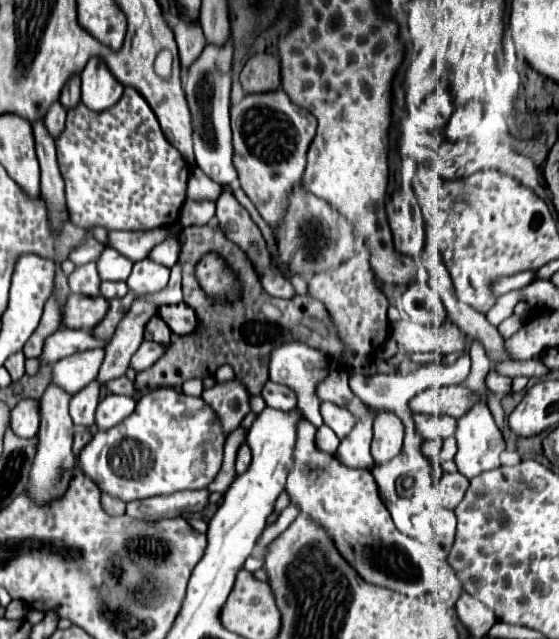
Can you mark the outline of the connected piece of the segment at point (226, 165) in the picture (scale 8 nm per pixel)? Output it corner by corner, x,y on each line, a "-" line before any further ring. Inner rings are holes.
231,40
223,48
215,48
211,44
205,46
203,54
191,66
191,72
183,78
183,90
187,94
189,110
193,116
193,142
195,142
195,158
197,166
219,184
233,184
237,180
237,170
233,164
233,140
229,126
229,92
231,92
231,56
233,44

